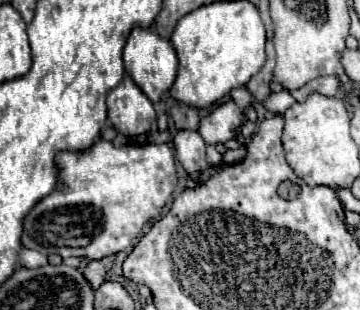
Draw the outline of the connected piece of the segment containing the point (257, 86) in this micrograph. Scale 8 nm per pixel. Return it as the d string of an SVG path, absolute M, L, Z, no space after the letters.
M266 40L266 64L260 68L260 72L256 76L250 78L250 82L246 84L246 88L252 92L252 96L256 100L266 100L266 96L270 94L270 80L272 80L272 70L274 70L274 46L272 40Z

